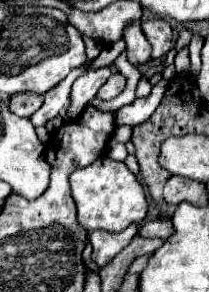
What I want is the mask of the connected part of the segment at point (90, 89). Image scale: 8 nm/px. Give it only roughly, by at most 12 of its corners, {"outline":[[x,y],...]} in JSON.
{"outline":[[110,69],[86,71],[70,91],[66,119],[76,119],[106,83]]}

